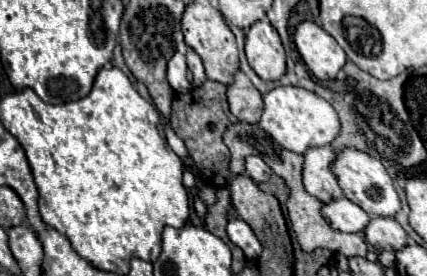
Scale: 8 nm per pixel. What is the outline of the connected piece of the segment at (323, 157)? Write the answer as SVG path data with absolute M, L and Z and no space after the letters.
M330 146L322 148L310 148L304 154L304 188L308 194L322 202L330 202L336 198L342 198L342 188L338 186L338 180L330 166L334 164L336 152Z

